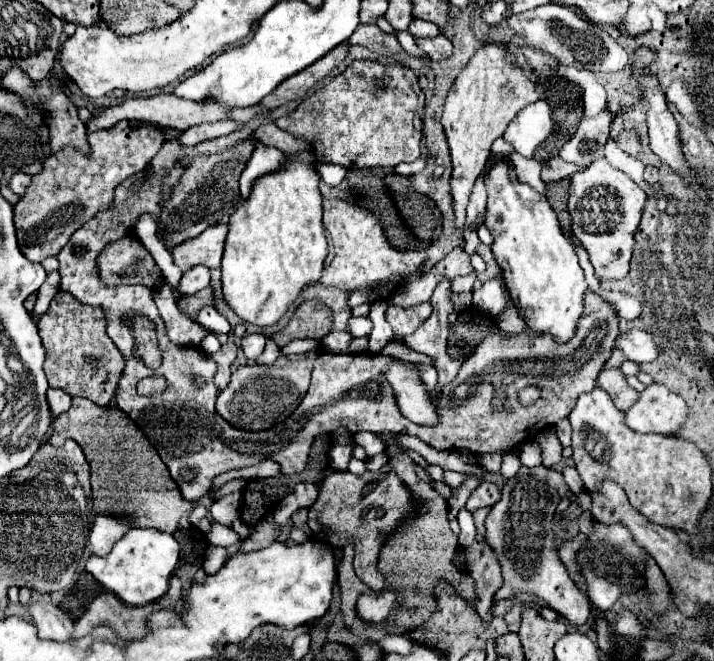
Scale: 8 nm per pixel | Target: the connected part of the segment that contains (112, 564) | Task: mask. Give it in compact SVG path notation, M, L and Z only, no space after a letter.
M132 528L114 544L108 556L90 556L86 570L96 578L100 586L116 594L128 606L144 606L166 594L168 580L178 562L178 554L180 546L172 534L156 528Z

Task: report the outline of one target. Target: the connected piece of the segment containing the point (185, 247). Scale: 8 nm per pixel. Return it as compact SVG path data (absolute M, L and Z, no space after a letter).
M218 222L206 228L202 234L198 234L198 238L192 238L188 242L174 246L172 250L174 264L182 272L190 270L196 264L204 264L208 268L220 268L226 232L228 232L228 226Z

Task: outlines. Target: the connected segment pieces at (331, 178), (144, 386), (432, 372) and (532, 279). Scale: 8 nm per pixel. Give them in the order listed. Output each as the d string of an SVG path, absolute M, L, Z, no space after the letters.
M316 164L316 170L320 174L320 178L328 184L328 186L338 186L342 182L342 178L346 176L346 168L338 166L338 164Z
M150 376L138 382L138 394L142 396L154 396L168 390L168 382L164 376Z
M418 363L418 368L422 370L422 378L426 385L428 386L429 390L436 389L436 386L438 384L438 374L436 370L429 366L426 363Z
M494 158L484 176L484 184L488 192L484 226L494 236L492 252L504 272L512 302L534 332L550 332L556 342L568 342L582 314L588 284L578 264L578 254L564 236L554 208L544 194L522 184L518 176L512 174L512 164L506 158Z

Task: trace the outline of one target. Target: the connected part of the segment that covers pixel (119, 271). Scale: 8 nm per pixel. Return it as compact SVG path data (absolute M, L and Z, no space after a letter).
M124 236L104 246L96 258L96 268L100 282L106 286L142 284L154 288L160 276L154 258L134 236Z

